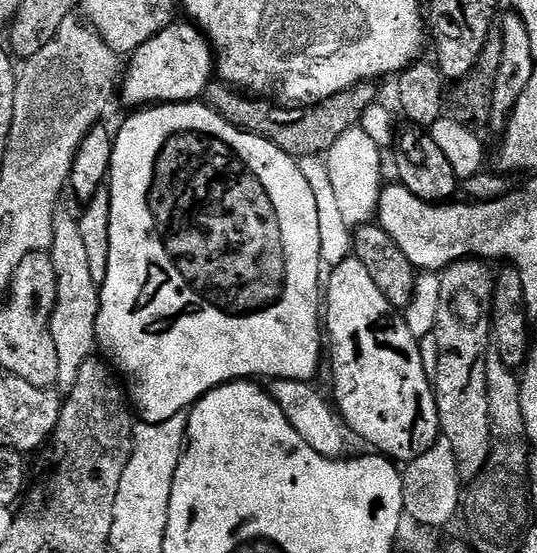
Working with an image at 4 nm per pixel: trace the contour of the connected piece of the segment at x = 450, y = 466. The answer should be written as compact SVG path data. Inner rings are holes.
M446 437L440 438L421 457L410 460L403 471L405 511L414 515L422 525L443 529L459 511L459 502L465 499L464 480L459 473L459 462L453 445Z

